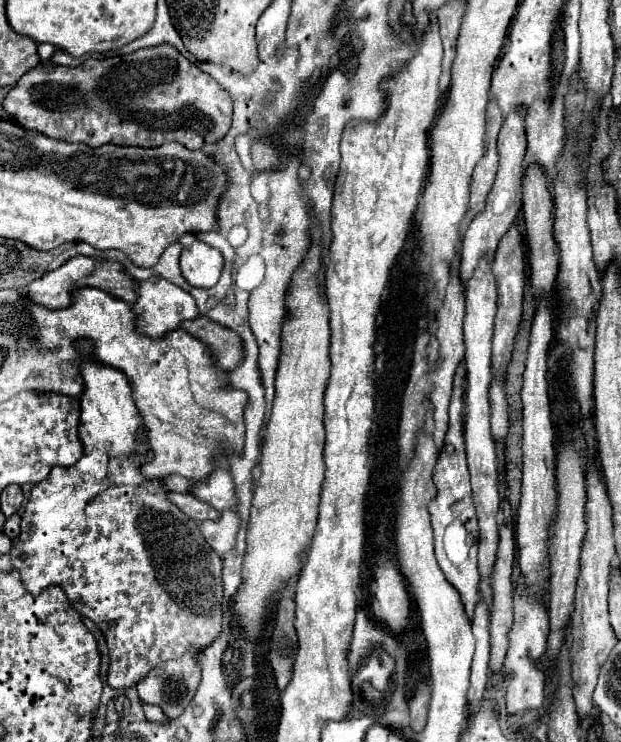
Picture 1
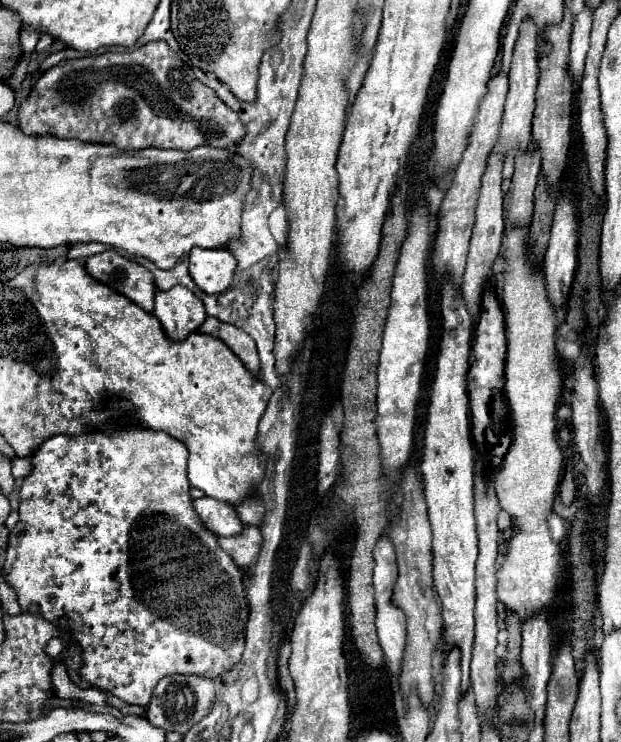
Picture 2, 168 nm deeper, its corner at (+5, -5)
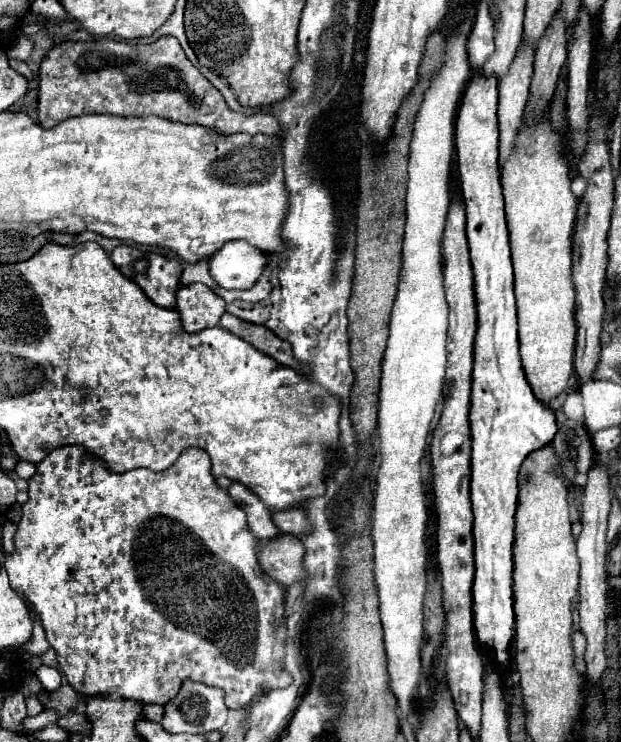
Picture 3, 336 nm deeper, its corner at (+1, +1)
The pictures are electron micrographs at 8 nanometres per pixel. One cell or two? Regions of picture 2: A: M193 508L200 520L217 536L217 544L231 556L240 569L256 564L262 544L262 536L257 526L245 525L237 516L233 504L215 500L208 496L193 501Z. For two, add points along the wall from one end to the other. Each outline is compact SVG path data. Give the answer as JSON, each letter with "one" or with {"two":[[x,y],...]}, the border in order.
{"A":{"two":[[245,525],[234,535],[219,535],[217,537]]}}

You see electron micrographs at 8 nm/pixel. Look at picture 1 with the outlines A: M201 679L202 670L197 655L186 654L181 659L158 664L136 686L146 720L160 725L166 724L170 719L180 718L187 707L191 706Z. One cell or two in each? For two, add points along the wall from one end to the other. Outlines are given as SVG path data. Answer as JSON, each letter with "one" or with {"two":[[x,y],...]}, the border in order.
{"A":{"two":[[141,701],[147,704],[156,704],[169,719]]}}

